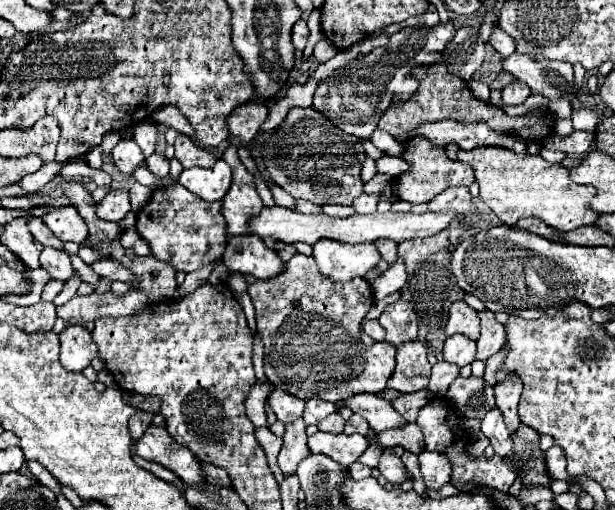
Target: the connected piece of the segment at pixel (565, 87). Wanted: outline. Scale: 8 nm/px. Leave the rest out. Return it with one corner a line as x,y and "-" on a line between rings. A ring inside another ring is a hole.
513,53
503,61
503,69
515,75
515,79
529,85
531,93
543,95
549,103
559,99
569,99
573,105
579,103
581,89
573,85
573,65
563,61
541,59
537,61
531,55

